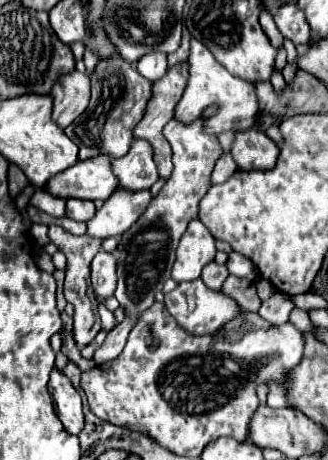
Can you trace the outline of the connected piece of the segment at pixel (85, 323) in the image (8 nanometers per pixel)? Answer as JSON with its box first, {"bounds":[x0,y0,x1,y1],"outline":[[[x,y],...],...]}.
{"bounds":[50,225,102,347],"outline":[[[50,225],[50,241],[66,255],[68,265],[66,265],[66,279],[64,279],[64,297],[68,303],[74,305],[74,341],[78,347],[86,347],[94,341],[94,337],[100,331],[100,317],[98,317],[98,301],[92,297],[92,289],[90,289],[90,261],[94,259],[94,255],[100,251],[102,241],[90,237],[90,235],[82,235],[76,237],[70,231],[64,231],[58,225]]]}

